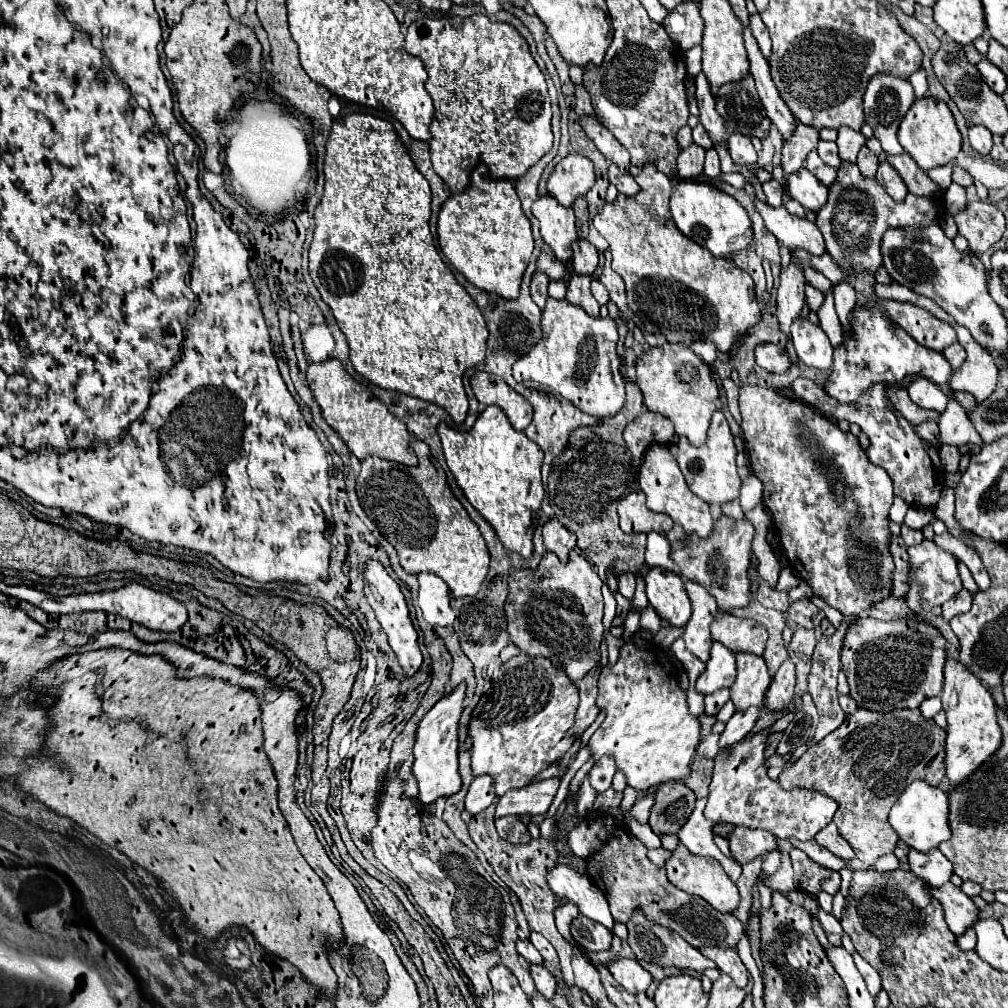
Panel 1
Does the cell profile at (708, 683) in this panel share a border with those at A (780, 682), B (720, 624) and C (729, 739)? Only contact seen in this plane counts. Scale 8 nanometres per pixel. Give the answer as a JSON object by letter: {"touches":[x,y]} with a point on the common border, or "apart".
{"A":"apart","B":{"touches":[724,646]},"C":"apart"}

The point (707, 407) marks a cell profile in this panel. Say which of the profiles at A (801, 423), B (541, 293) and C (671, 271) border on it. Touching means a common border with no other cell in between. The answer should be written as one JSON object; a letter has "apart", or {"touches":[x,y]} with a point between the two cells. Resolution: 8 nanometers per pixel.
{"A":"apart","B":"apart","C":{"touches":[678,342]}}

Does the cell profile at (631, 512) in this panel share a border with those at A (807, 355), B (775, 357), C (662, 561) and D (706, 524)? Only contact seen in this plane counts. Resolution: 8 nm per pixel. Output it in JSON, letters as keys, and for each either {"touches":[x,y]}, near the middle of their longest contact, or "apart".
{"A":"apart","B":"apart","C":{"touches":[655,532]},"D":{"touches":[653,510]}}

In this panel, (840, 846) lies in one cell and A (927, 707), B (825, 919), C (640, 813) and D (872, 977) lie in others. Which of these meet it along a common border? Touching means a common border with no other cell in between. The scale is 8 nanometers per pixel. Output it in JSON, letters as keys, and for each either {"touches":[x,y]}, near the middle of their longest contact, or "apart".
{"A":"apart","B":"apart","C":"apart","D":"apart"}

